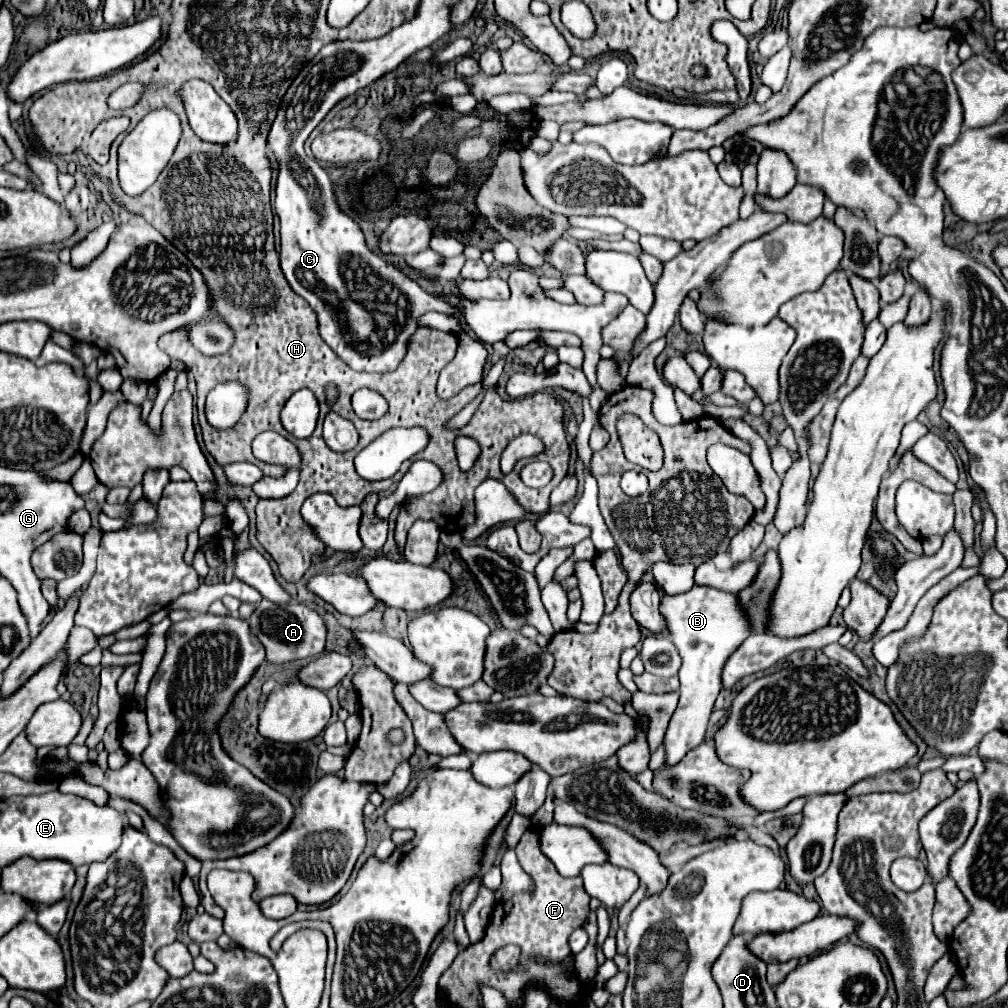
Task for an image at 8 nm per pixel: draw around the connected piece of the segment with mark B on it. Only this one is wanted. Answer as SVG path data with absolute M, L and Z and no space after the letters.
M694 585L682 595L666 595L660 601L660 613L664 615L670 639L678 647L682 657L682 667L678 673L680 703L664 735L666 763L676 765L690 749L704 741L712 705L722 689L720 671L724 667L724 661L732 655L732 649L736 649L750 635L750 629L736 595L712 587Z

